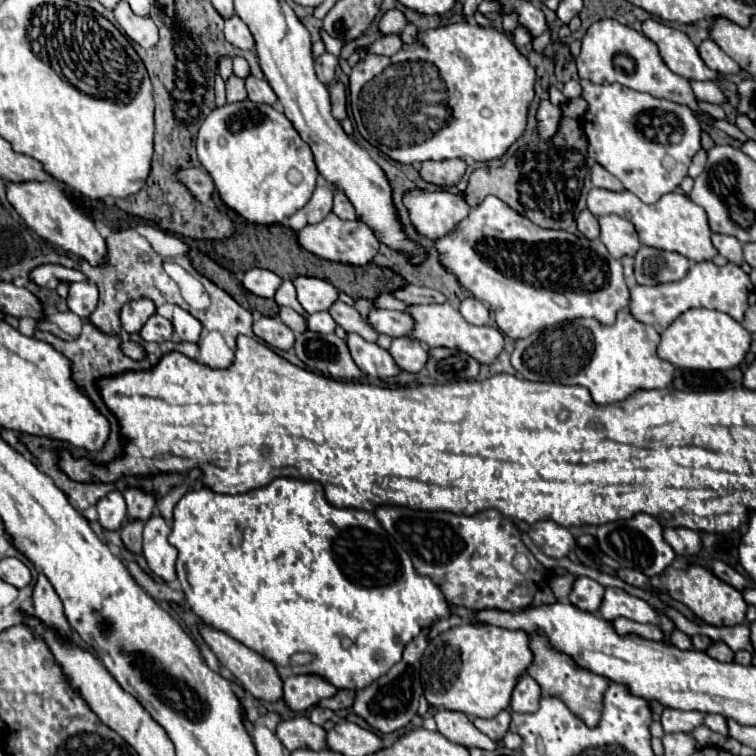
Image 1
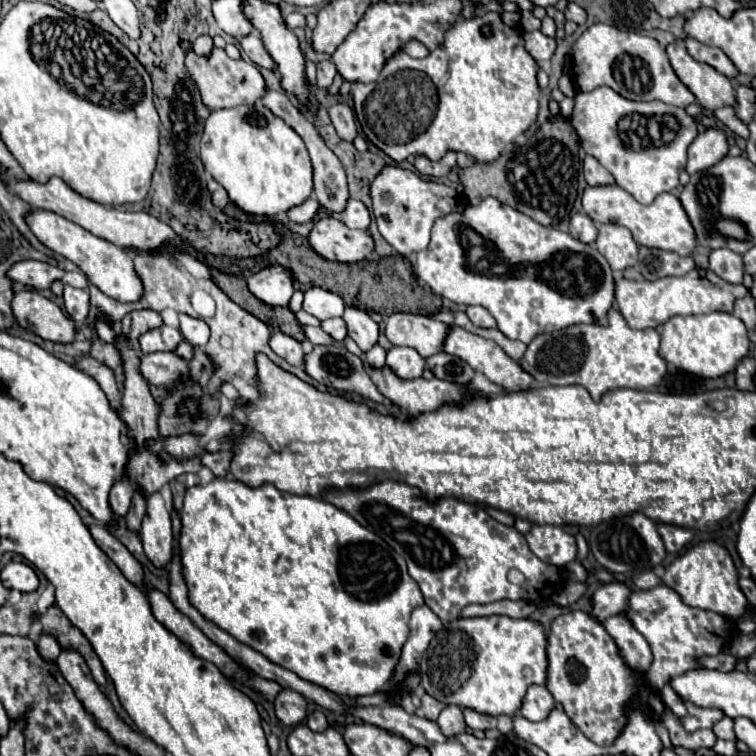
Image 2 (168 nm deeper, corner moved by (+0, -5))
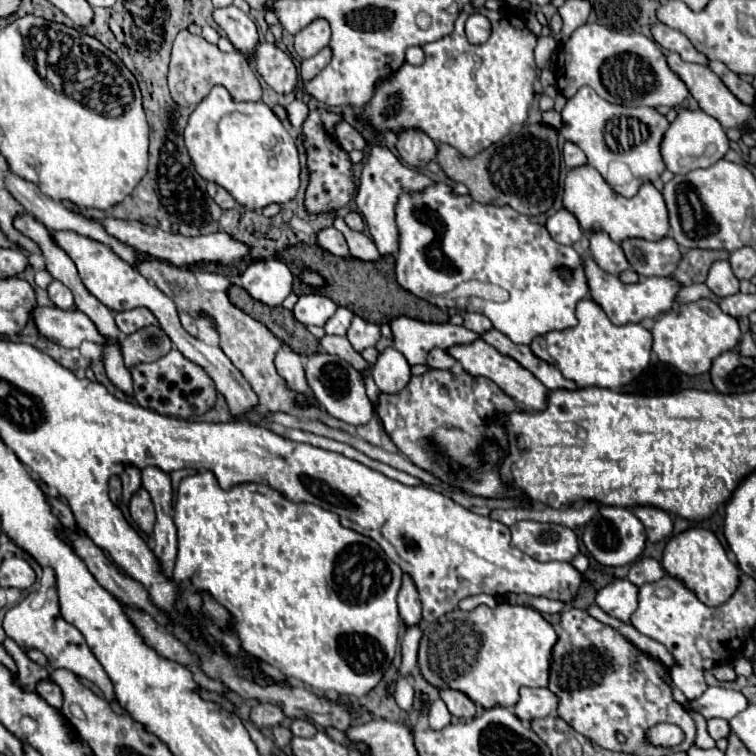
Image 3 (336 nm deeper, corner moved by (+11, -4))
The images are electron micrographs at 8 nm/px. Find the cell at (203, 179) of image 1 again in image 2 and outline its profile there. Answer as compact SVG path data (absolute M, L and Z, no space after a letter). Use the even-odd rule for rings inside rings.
M209 180L207 188L209 188L209 194L211 194L211 202L213 202L213 206L217 206L217 208L223 208L223 206L229 202L225 188L223 188L221 184L217 184L215 180Z

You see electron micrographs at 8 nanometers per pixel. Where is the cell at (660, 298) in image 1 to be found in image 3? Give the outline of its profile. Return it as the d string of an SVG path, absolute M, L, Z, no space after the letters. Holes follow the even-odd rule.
M592 257L584 259L584 273L586 273L586 283L588 283L588 289L590 289L592 301L596 301L604 309L604 313L608 315L608 319L614 325L640 323L646 317L658 317L660 313L668 311L674 305L676 293L680 291L680 285L672 283L672 279L666 279L666 277L648 277L648 279L638 281L634 285L626 285L616 275L602 271L594 263Z

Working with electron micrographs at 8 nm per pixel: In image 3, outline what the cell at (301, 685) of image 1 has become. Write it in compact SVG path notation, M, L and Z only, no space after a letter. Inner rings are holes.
M258 703L258 705L252 707L252 711L250 711L250 721L252 721L258 729L274 727L274 725L278 725L278 723L284 721L284 713L282 713L280 707L276 707L276 705Z

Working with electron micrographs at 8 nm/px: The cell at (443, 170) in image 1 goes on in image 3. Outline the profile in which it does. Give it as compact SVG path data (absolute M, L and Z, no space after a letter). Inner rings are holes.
M404 129L396 133L396 149L410 167L424 167L436 157L436 143L420 129Z

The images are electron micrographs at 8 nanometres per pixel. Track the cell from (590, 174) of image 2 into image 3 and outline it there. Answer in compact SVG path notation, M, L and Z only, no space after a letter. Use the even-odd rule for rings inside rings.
M570 141L564 143L562 155L564 155L564 161L566 161L568 167L580 167L580 165L586 165L586 155L584 155L584 151L580 151L580 147L576 147L576 145L570 143Z

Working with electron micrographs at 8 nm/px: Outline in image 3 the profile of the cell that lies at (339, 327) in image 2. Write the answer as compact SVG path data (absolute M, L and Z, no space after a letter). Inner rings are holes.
M338 307L336 315L334 315L332 319L328 319L328 323L324 325L324 331L326 331L328 335L340 335L340 337L344 337L346 331L348 331L348 327L350 327L352 317L354 317L354 313L352 313L350 309Z

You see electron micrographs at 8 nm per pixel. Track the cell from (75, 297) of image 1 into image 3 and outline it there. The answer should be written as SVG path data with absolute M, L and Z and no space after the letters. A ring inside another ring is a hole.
M52 281L48 285L48 297L50 301L60 307L60 309L72 309L74 307L74 297L72 297L72 291L60 283L60 281Z

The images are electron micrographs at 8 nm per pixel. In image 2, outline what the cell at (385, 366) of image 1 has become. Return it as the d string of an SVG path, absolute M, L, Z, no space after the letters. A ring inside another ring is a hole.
M367 364L365 370L369 378L375 382L375 386L379 388L379 392L385 398L389 398L393 404L397 404L401 412L407 412L407 416L431 412L431 410L437 410L445 402L455 404L463 396L467 396L467 392L461 386L447 384L439 378L403 380L389 366L373 368Z

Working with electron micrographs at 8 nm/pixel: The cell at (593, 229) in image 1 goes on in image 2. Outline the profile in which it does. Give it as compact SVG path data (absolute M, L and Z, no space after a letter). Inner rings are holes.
M579 212L579 214L575 214L575 216L571 218L569 234L575 236L577 240L585 242L585 244L593 244L595 238L597 238L597 226L595 226L595 222L593 222L587 214Z

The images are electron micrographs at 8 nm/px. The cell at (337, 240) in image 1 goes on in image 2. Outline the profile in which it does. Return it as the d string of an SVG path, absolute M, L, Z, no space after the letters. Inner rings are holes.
M331 216L315 222L307 240L309 246L325 260L345 264L361 262L375 250L375 242L367 230L351 230Z

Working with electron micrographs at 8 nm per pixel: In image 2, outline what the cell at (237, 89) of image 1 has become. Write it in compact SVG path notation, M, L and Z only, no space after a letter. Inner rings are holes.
M213 48L211 56L197 56L195 52L187 54L187 62L185 62L191 78L195 80L203 102L207 104L209 110L217 110L217 108L233 108L233 106L241 106L241 104L253 104L255 100L259 100L259 96L263 96L265 92L265 82L261 72L255 68L255 64L245 62L243 58L239 60L231 60L225 50Z

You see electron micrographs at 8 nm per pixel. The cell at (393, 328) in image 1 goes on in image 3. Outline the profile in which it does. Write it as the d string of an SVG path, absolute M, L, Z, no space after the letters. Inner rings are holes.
M400 317L390 323L394 333L394 347L406 357L410 366L426 365L428 351L434 347L450 349L454 345L468 345L480 339L478 333L452 323L420 323L416 319Z

